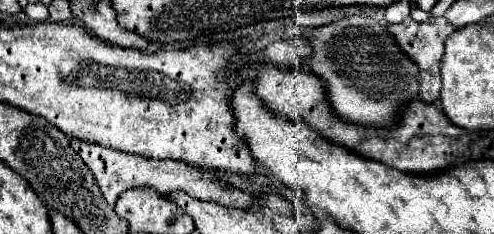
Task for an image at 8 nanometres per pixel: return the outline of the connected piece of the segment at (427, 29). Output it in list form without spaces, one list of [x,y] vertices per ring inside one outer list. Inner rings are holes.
[[[406,18],[400,24],[388,24],[386,26],[388,34],[396,40],[396,44],[400,46],[400,50],[420,68],[420,90],[418,90],[418,98],[422,102],[436,102],[440,96],[440,86],[442,86],[442,78],[440,78],[440,58],[444,54],[444,42],[446,38],[456,30],[452,28],[452,24],[446,18],[428,18],[426,22],[414,22],[412,18]]]

